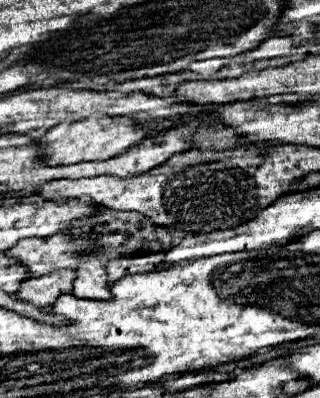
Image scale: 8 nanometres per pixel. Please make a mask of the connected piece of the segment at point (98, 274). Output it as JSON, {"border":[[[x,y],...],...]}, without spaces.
{"border":[[[91,254],[78,256],[79,266],[74,278],[74,296],[90,300],[110,300],[110,284],[106,278],[106,268]]]}

